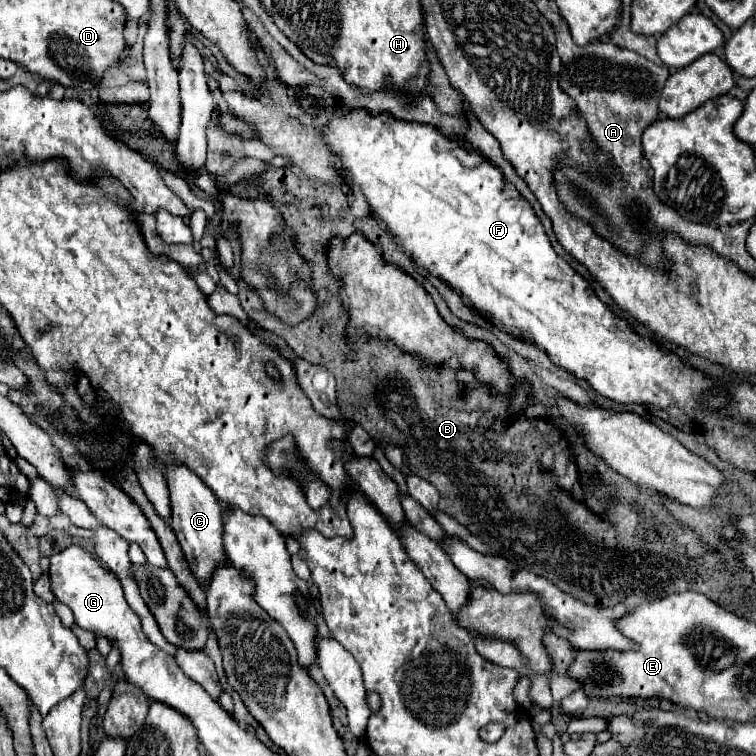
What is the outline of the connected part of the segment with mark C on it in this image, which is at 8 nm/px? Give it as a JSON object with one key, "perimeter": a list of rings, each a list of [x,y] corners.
{"perimeter":[[[171,460],[165,466],[165,480],[169,486],[169,498],[171,498],[171,528],[175,530],[179,544],[199,584],[207,586],[211,576],[211,566],[215,566],[215,562],[229,562],[227,556],[223,554],[223,544],[221,544],[223,516],[221,516],[219,502],[215,494],[205,486],[205,482],[193,470],[189,470],[183,462]]]}

